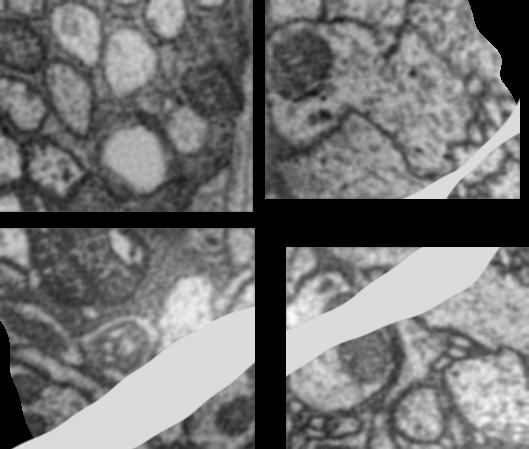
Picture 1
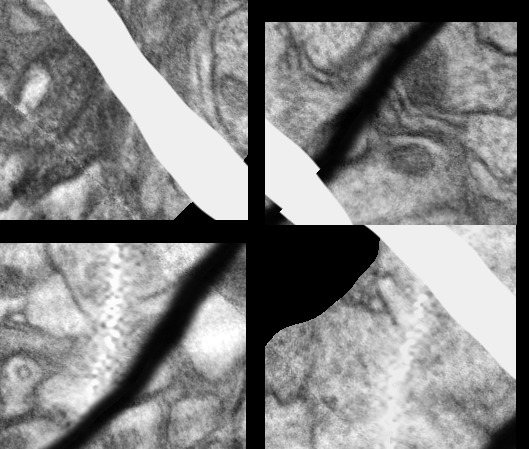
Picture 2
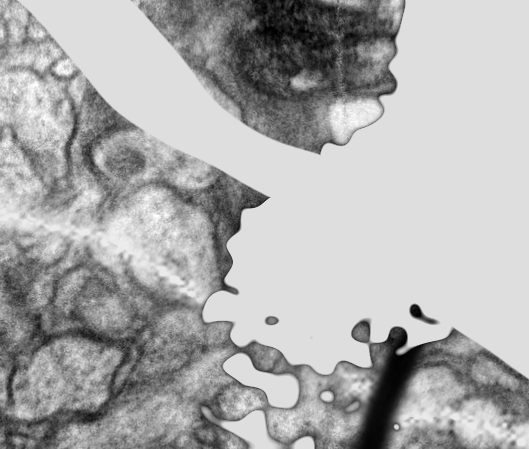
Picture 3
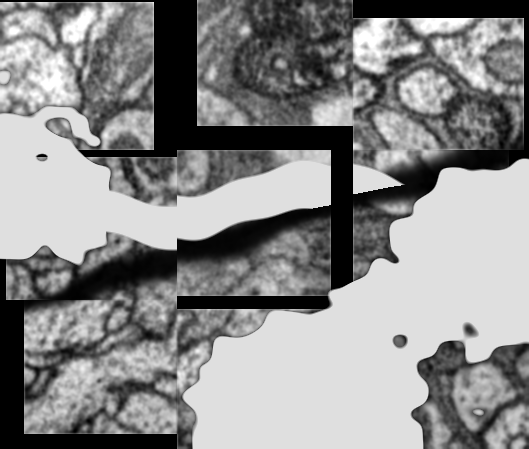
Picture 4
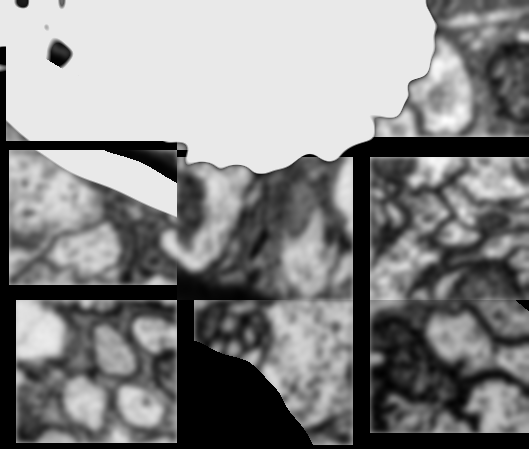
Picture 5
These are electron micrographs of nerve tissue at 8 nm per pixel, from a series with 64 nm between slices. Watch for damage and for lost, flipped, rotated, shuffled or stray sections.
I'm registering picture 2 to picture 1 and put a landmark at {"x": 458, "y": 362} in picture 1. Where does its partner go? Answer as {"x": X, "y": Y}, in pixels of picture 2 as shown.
{"x": 317, "y": 65}

